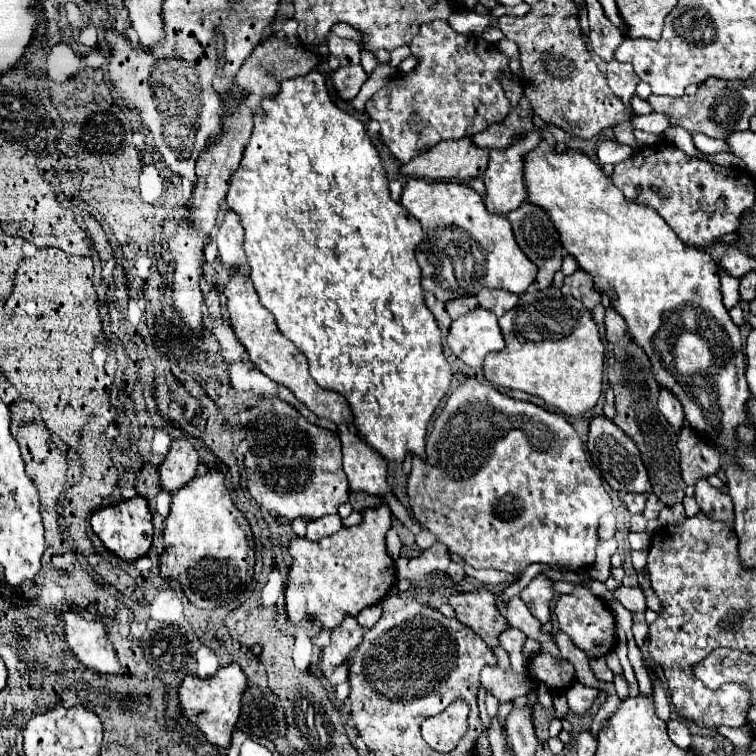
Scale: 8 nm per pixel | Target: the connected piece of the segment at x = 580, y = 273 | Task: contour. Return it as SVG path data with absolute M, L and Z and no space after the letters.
M578 268L572 276L564 278L562 292L572 294L574 298L580 298L584 302L584 306L588 306L592 310L600 302L600 294L592 286L594 286L592 276L588 276L584 270Z

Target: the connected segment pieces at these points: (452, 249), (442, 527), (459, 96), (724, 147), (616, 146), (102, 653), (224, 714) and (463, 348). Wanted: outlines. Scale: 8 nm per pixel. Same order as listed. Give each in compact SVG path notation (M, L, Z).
M410 178L404 186L400 204L422 224L424 238L416 246L416 260L422 268L422 290L432 292L436 300L446 304L456 298L478 296L478 292L488 284L486 276L490 262L492 288L520 294L534 282L536 266L532 266L516 246L508 218L490 214L484 208L482 196L470 186Z
M468 378L448 396L442 412L434 420L434 428L426 440L426 460L414 458L412 462L412 472L408 478L408 498L410 498L410 508L414 512L414 518L420 522L420 526L436 534L438 540L446 544L450 552L458 554L466 564L470 564L472 568L494 568L494 570L504 570L510 574L524 570L532 562L548 562L548 564L558 564L568 568L590 566L596 556L594 548L598 542L596 538L598 518L612 510L612 498L608 494L608 486L602 474L588 462L580 436L562 414L544 410L532 402L520 402L520 400L508 398L506 394L500 394L492 384L478 382L476 378Z
M432 20L420 26L420 34L410 42L410 50L418 58L416 68L408 74L396 74L396 78L390 82L390 98L386 86L366 102L368 116L380 122L384 144L402 164L428 152L442 140L474 136L508 116L512 104L500 82L500 74L510 72L510 58L504 56L494 42L486 42L476 34L458 34L446 20Z
M694 134L692 138L694 138L696 148L702 150L702 152L708 152L708 154L712 154L712 152L732 152L726 140L716 140L716 138L710 138L710 136L704 136L704 134Z
M604 140L598 146L598 162L600 162L600 166L618 164L624 158L630 158L630 156L632 156L632 148L626 146L626 144L620 144L616 140Z
M66 612L64 622L68 646L84 666L100 674L122 672L118 654L100 620L86 620L76 612Z
M236 662L220 668L218 674L214 674L210 678L198 678L198 676L190 674L182 680L180 690L178 690L182 712L204 732L208 742L212 742L216 746L230 746L232 732L240 718L242 696L244 696L246 688L248 688L248 676L242 672L242 668Z
M480 308L452 322L448 332L448 346L464 364L480 370L488 352L504 350L506 342L502 338L496 316Z

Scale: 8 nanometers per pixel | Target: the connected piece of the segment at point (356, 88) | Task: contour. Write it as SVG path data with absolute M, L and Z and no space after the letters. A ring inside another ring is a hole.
M360 64L338 68L332 74L334 88L342 100L352 100L360 92L360 86L366 82L366 78L368 78L368 74L364 72L364 68Z

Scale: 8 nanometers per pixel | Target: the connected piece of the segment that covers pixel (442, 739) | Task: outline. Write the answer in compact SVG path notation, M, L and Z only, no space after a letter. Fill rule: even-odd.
M464 700L452 702L444 712L422 722L422 738L436 752L450 752L456 748L462 734L468 730L468 704Z

